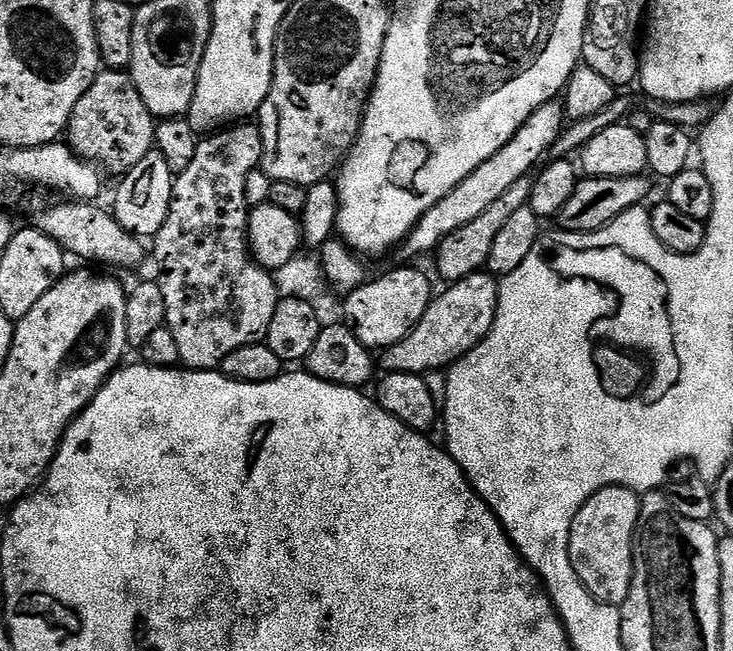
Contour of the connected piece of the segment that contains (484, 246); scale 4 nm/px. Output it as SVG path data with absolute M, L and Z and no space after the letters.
M531 175L518 178L518 182L514 182L514 186L510 186L510 190L506 190L506 194L502 194L502 198L493 202L485 212L478 214L474 222L466 222L462 230L454 230L454 234L450 234L442 241L434 259L436 259L436 268L445 279L445 283L456 283L474 272L481 271L487 265L491 247L494 246L498 233L506 227L507 220L518 210L529 207L533 181Z

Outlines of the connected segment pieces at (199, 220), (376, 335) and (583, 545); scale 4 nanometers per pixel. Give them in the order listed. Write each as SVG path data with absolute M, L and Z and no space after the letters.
M237 122L223 130L216 130L211 134L205 135L200 141L197 152L194 154L194 162L190 162L190 166L186 166L186 170L179 172L173 179L170 210L166 214L166 222L162 226L162 230L157 232L154 237L154 243L156 243L156 260L160 263L158 281L166 302L164 323L170 330L170 334L174 334L174 342L178 342L180 364L185 369L219 369L221 362L226 358L226 354L234 354L234 350L238 350L242 346L261 343L268 335L270 322L274 318L274 310L282 299L282 292L276 289L277 277L269 272L267 268L253 260L252 253L248 247L248 213L250 209L246 202L246 180L250 178L253 170L260 167L261 158L262 134L259 127L252 122Z
M396 268L393 272L378 277L377 280L371 280L359 284L355 290L343 297L345 316L343 319L358 338L358 342L362 342L369 350L383 350L394 346L394 342L402 342L402 338L406 338L406 334L410 334L410 330L414 330L414 326L418 326L418 322L422 322L422 314L426 314L426 310L430 306L434 289L432 289L431 282L428 281L427 274L419 272L416 268Z
M603 488L584 503L582 510L578 510L574 518L574 526L570 530L570 558L574 562L574 570L578 570L578 578L582 578L582 586L586 586L586 590L590 590L590 594L594 594L594 598L598 598L604 604L622 605L630 594L630 586L634 578L632 541L640 517L640 502L641 497L629 488Z

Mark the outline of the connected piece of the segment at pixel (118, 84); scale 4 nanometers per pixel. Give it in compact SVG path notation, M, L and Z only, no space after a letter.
M102 70L95 82L74 106L68 120L66 140L81 160L87 160L101 169L113 168L123 173L138 166L148 152L153 151L156 142L157 121L146 110L138 86L134 86L131 75L124 70Z

